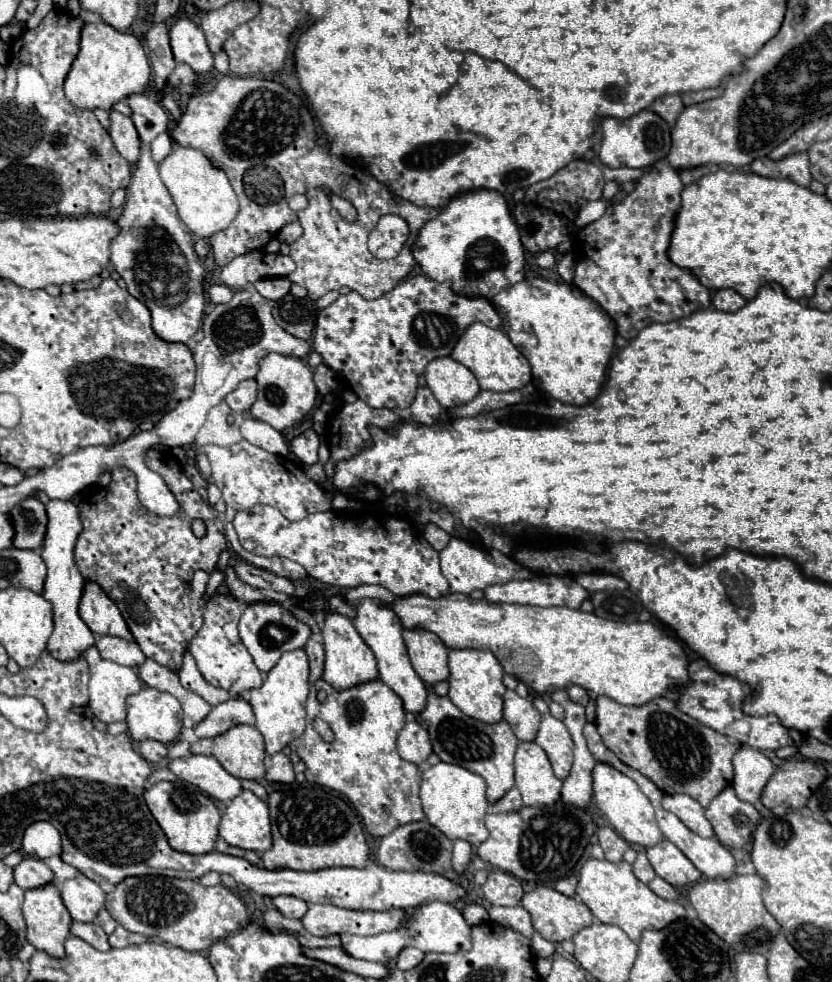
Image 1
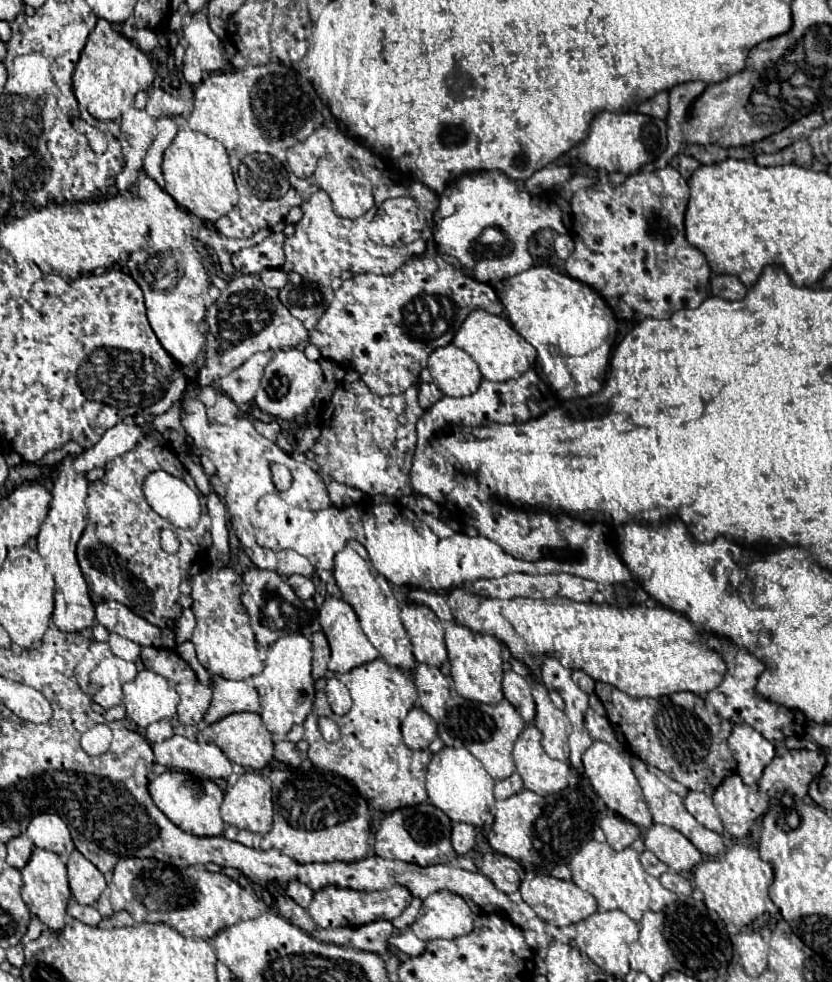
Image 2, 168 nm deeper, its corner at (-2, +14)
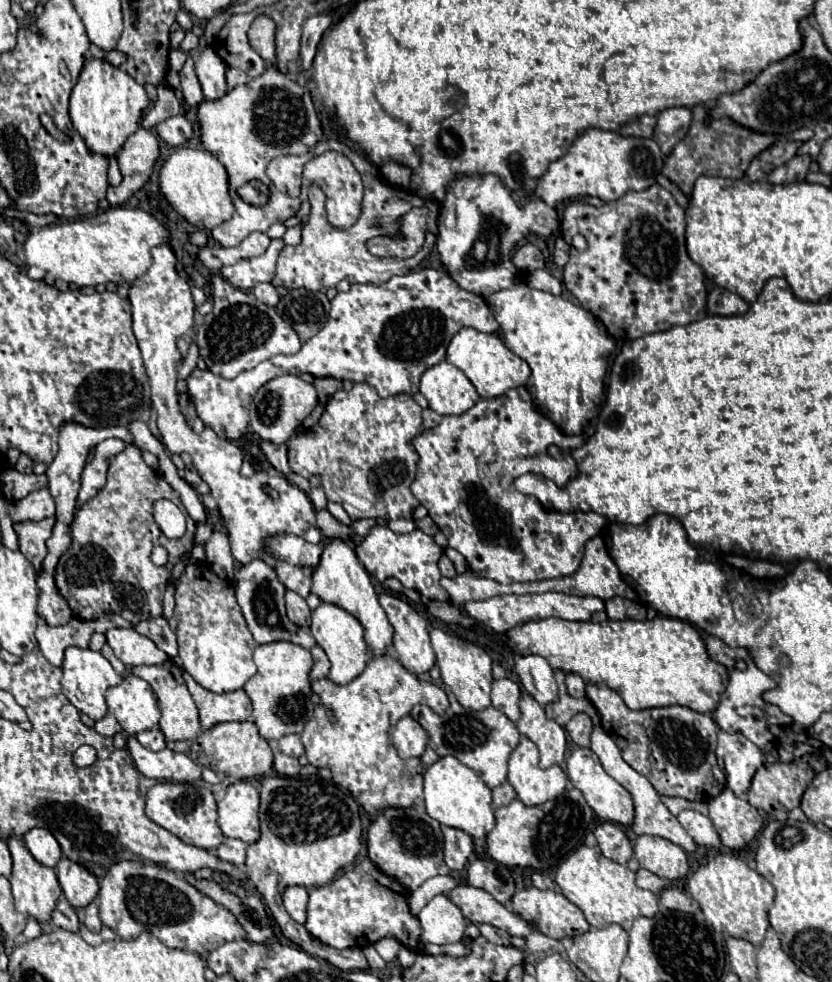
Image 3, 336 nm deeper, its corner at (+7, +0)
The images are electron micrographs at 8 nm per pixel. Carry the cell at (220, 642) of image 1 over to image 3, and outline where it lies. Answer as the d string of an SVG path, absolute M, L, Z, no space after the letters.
M188 565L182 579L176 585L176 609L178 621L178 655L184 669L212 693L230 693L246 685L256 675L252 653L256 643L244 623L240 605L234 597L234 585L220 579L212 569L202 565Z

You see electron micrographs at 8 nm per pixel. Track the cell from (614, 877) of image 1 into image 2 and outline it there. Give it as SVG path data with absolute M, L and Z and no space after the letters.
M591 839L573 855L569 869L573 875L573 883L591 893L599 909L619 909L633 921L639 921L645 911L661 911L675 901L675 895L667 891L657 877L651 877L649 873L645 873L645 869L641 869L639 853L633 847L615 851L607 843L597 843L595 839Z

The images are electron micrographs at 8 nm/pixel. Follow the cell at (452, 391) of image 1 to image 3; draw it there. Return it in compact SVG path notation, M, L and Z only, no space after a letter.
M440 361L424 371L420 393L428 399L430 409L440 415L460 415L480 399L470 379L448 361Z

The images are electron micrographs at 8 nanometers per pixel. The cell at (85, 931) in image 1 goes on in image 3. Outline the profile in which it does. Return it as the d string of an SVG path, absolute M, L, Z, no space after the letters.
M62 897L56 905L56 911L52 913L52 923L66 929L66 931L74 931L78 933L80 929L80 919L78 919L78 913L76 909Z

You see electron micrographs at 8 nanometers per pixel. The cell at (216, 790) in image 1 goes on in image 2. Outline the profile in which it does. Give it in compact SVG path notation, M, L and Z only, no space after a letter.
M183 735L155 743L153 753L155 761L165 767L189 771L205 779L229 779L233 773L231 761L213 743L193 741Z

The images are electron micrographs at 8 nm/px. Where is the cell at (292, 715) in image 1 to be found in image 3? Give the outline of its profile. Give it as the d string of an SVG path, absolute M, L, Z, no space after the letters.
M294 643L258 645L254 651L254 663L258 667L258 673L244 685L244 691L254 705L252 721L256 723L260 735L266 741L278 741L288 733L300 733L312 717L314 709L310 701L308 679L308 671L312 669L310 651Z

